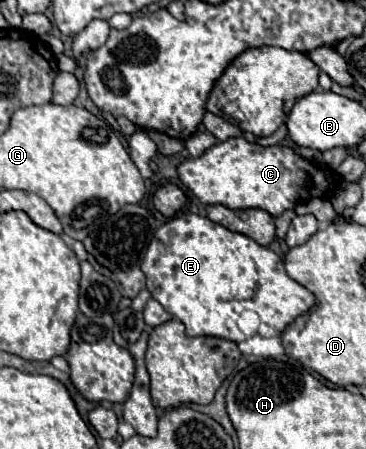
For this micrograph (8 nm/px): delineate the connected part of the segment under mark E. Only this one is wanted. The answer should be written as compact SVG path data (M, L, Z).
M180 213L156 231L146 251L142 271L146 275L146 287L152 297L186 325L188 337L212 335L240 343L246 341L246 335L238 327L247 328L257 324L260 324L258 335L280 337L284 329L296 321L296 317L310 311L316 303L316 297L306 287L286 275L282 259L272 249L262 247L254 239L242 233L234 233L194 213Z

